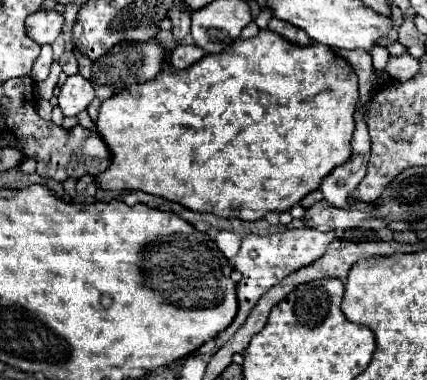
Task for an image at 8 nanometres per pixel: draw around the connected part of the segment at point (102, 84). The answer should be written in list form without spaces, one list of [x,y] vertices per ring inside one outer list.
[[[153,39],[149,43],[119,43],[115,45],[107,55],[99,57],[95,63],[93,63],[93,73],[97,73],[97,77],[93,77],[93,89],[95,89],[95,99],[89,103],[87,111],[89,111],[89,117],[93,121],[97,121],[97,115],[99,115],[99,105],[113,97],[115,93],[119,93],[121,89],[125,89],[127,85],[131,83],[143,83],[143,81],[149,81],[153,79],[157,73],[165,71],[165,49]]]

